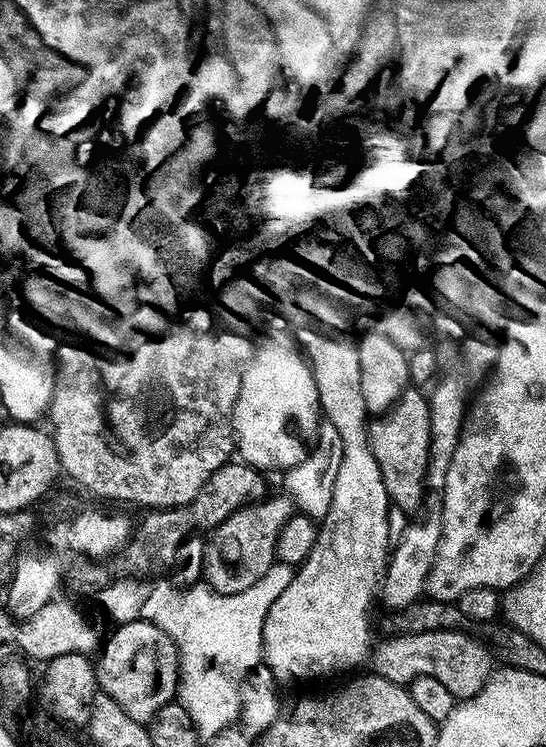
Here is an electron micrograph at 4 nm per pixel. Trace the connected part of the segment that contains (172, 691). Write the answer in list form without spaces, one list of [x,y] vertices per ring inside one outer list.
[[[132,620],[119,625],[115,630],[105,644],[100,658],[95,661],[97,687],[103,695],[117,702],[128,717],[139,724],[147,725],[160,708],[175,699],[179,691],[180,652],[167,629],[146,620]]]

